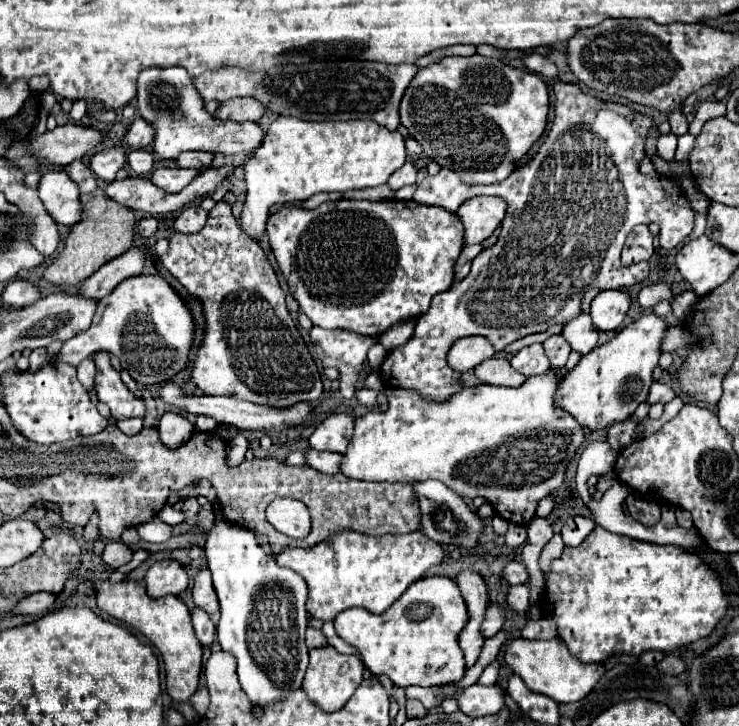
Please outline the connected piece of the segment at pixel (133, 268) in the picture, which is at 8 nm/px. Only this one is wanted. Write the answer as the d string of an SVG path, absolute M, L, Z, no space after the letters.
M132 247L124 255L102 265L94 275L90 275L78 289L80 297L90 297L94 301L106 297L120 281L140 275L144 267L144 255L140 249Z

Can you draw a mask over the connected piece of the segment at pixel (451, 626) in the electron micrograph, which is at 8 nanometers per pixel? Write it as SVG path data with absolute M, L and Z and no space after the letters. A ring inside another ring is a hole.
M442 575L414 581L384 613L372 615L352 607L334 619L336 633L354 645L374 675L388 675L398 687L434 687L460 681L466 671L458 635L468 621L468 609L458 585Z

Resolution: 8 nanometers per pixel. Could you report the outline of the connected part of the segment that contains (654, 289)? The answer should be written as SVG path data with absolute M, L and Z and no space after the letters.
M656 283L656 285L646 285L640 293L638 293L638 303L644 309L652 309L654 305L658 305L662 299L666 301L674 301L676 293L672 291L670 285L666 283Z

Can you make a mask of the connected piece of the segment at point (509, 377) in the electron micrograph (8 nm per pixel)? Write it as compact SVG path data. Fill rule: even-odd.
M494 357L476 367L476 375L486 385L502 385L502 387L518 387L526 381L522 373L512 369L510 361L504 357Z

